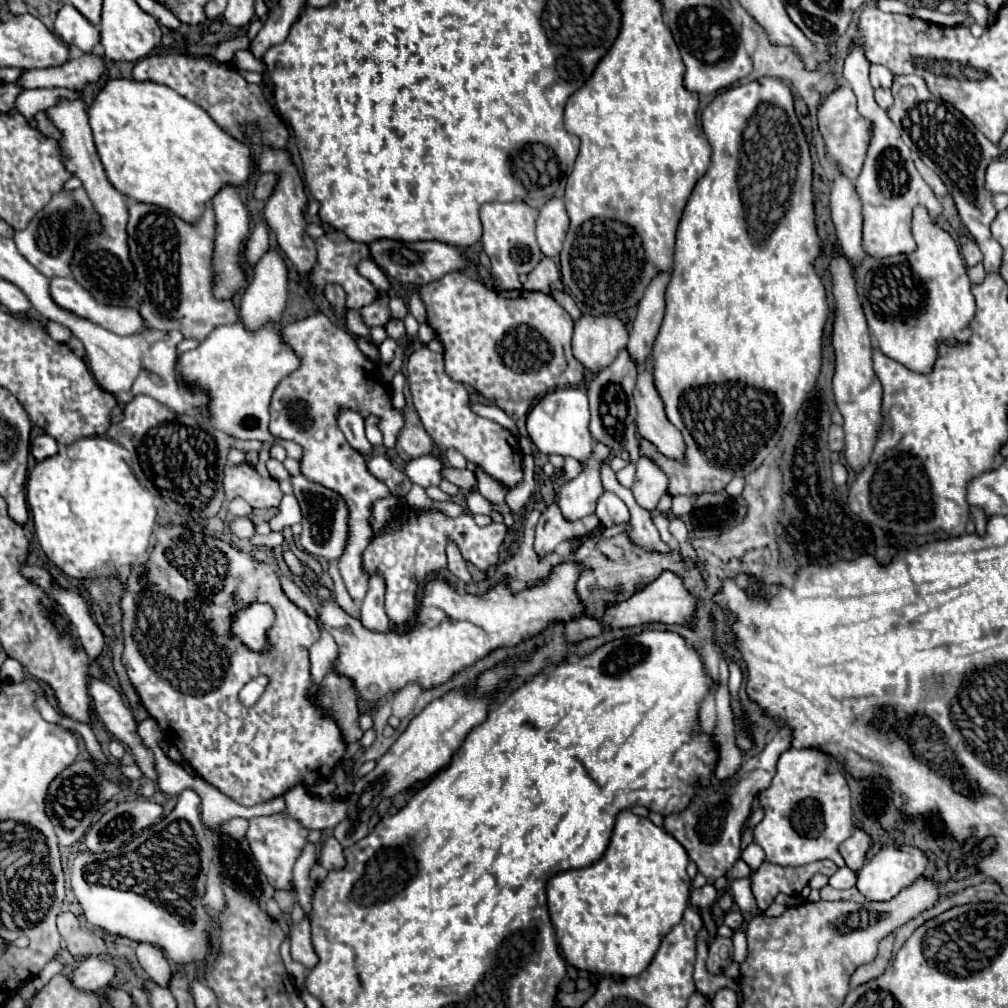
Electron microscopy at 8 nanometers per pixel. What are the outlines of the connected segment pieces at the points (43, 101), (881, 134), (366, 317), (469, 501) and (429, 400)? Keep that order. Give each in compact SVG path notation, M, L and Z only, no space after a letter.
M24 89L16 97L16 109L30 121L38 111L52 107L60 97L76 97L76 95L78 93L70 89L32 89L32 91Z
M856 43L846 55L844 79L858 97L858 113L864 115L864 119L868 119L872 125L872 141L868 145L862 173L858 175L854 187L862 201L862 215L864 215L862 245L870 257L884 259L898 253L912 253L916 249L916 243L910 233L910 219L912 219L914 205L928 207L928 211L938 223L942 223L944 217L942 217L940 201L916 171L914 161L910 157L910 149L904 145L896 125L890 121L886 111L876 105L874 91L868 79L868 67L870 63L864 57L862 47Z
M380 295L372 305L366 305L360 309L360 317L368 327L376 325L386 325L390 319L390 309L388 309L388 295Z
M470 491L470 493L466 495L466 509L468 509L470 513L484 513L484 515L490 515L494 521L502 521L500 513L492 511L490 503L488 503L478 491Z
M420 347L410 353L406 371L414 407L422 419L424 429L434 439L436 447L442 453L448 449L456 449L466 457L466 461L482 467L490 477L500 481L504 487L516 487L524 477L522 451L518 447L518 439L496 421L478 417L470 411L468 391L464 389L464 385L452 381L446 375L444 357L440 353L432 353L428 347Z

